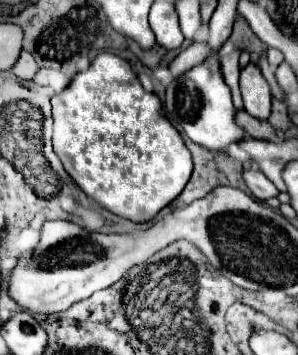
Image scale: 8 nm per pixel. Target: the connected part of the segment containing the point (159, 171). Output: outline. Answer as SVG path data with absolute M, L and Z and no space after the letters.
M113 53L97 55L87 71L77 73L71 85L51 99L51 105L53 149L57 157L63 161L63 167L73 181L87 193L87 197L101 203L111 213L137 223L149 221L185 189L193 171L191 153L185 147L179 131L167 117L161 115L159 97L141 87L137 75L125 59Z

